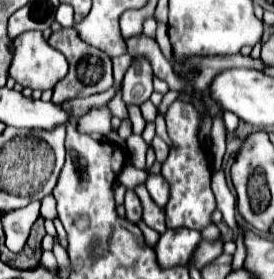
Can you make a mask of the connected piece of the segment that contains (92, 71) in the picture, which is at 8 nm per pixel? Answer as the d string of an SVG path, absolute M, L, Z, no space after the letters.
M62 28L58 32L52 32L50 46L60 50L66 56L66 60L70 62L70 70L68 70L67 76L54 86L52 102L62 104L62 102L72 100L72 98L86 98L86 96L92 96L92 94L106 92L114 86L110 56L106 56L102 50L86 44L80 38L80 34L76 32L76 28Z

